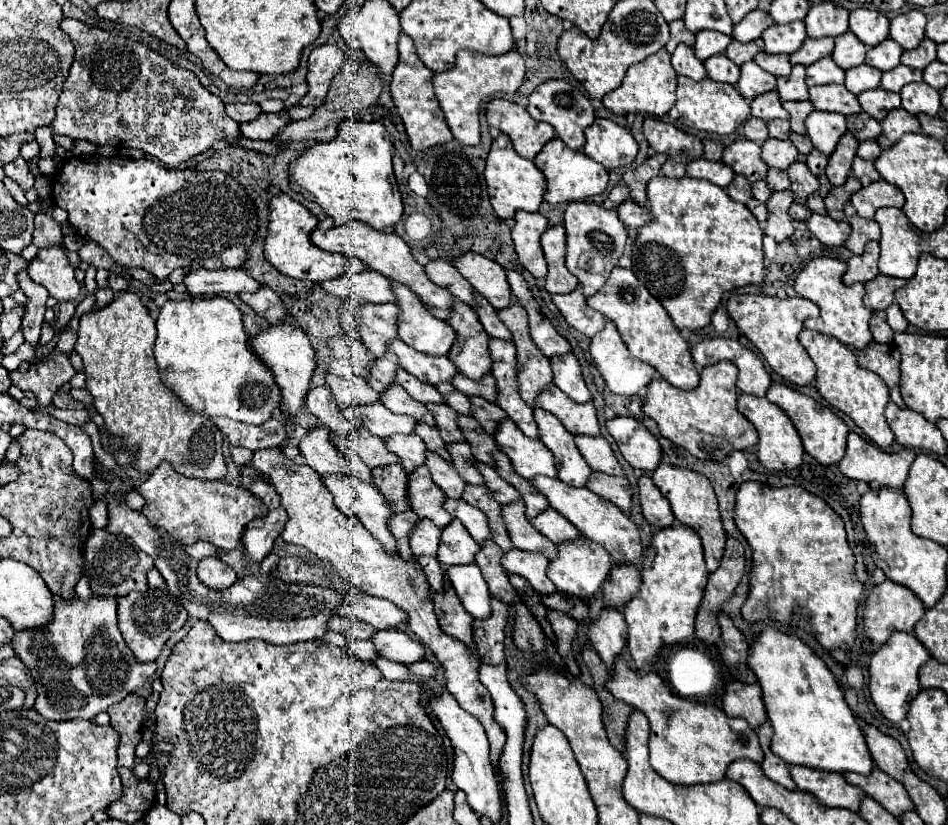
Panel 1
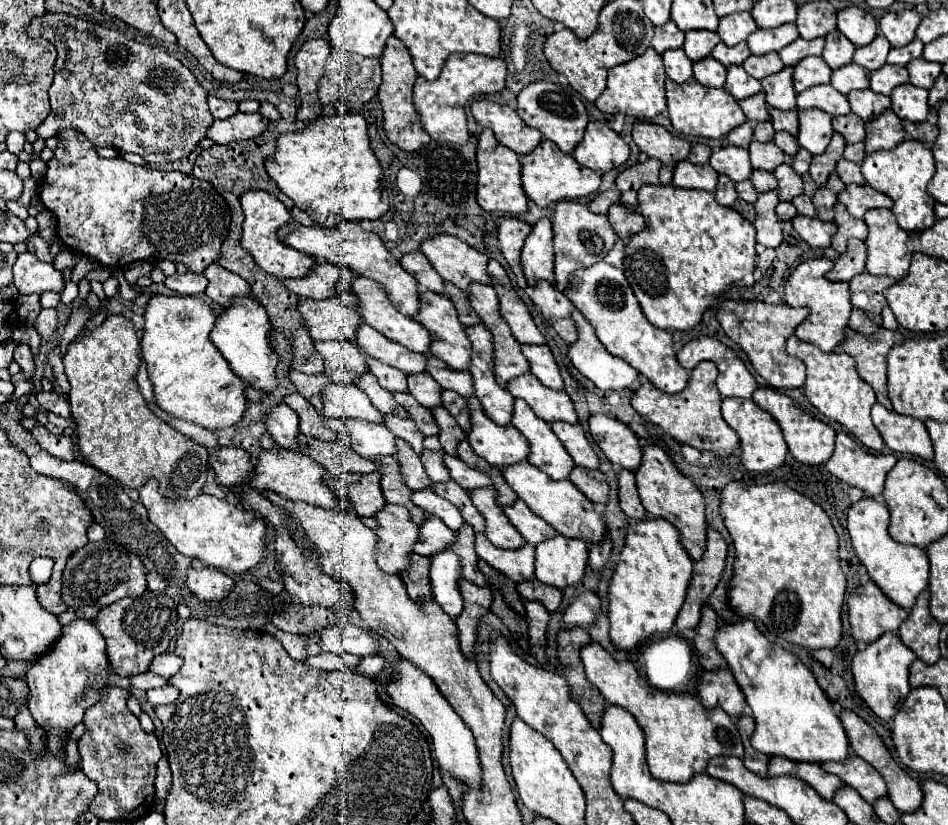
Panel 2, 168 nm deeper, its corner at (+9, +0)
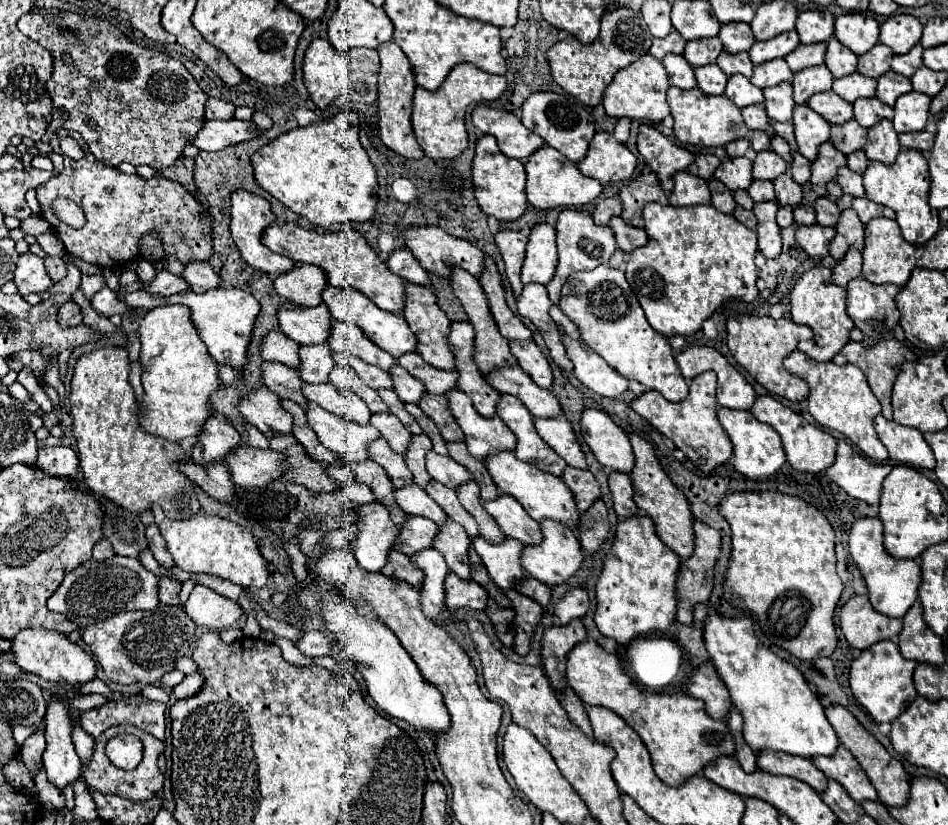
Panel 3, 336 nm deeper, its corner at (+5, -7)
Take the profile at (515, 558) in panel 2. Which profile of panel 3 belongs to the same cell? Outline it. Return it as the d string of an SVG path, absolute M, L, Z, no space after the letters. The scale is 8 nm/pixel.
M476 536L472 546L478 552L478 556L482 558L484 566L488 568L488 574L492 576L492 580L502 590L514 588L514 584L518 580L522 580L524 568L522 568L520 556L522 556L524 544L520 544L514 538L506 538L500 544L490 544L490 542L482 540L482 536Z

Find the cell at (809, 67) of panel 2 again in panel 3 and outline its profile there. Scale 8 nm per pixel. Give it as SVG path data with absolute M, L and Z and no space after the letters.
M824 64L810 66L806 70L796 72L794 82L792 82L792 86L794 86L794 102L796 104L806 104L806 100L812 94L832 90L832 82L834 82L834 76Z

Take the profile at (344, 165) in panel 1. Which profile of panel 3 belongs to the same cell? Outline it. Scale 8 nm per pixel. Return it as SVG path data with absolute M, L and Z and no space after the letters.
M354 110L340 111L331 118L310 124L306 128L294 128L290 132L284 132L252 156L254 178L262 188L266 188L266 192L278 198L292 212L308 218L308 222L314 226L328 228L330 224L342 224L348 220L368 222L376 212L378 176L366 150L358 140L358 132L358 114Z

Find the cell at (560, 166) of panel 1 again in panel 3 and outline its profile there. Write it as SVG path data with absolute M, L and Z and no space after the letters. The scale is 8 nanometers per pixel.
M542 146L526 162L526 196L536 210L582 206L592 202L600 192L602 184L598 180L582 176L582 172L574 162L566 160L566 156L562 156L558 150L550 146Z

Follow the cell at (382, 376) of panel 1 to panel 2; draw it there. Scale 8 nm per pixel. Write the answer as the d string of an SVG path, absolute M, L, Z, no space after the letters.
M326 341L316 343L316 351L324 359L324 375L334 383L354 383L366 373L366 355L358 353L358 347L350 341Z

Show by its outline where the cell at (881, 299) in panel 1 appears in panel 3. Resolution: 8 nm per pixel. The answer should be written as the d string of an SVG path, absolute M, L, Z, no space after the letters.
M854 278L846 286L848 292L848 314L854 320L856 328L872 340L882 340L892 336L892 328L900 320L900 312L894 304L896 294L900 292L894 284L872 284L866 278Z

